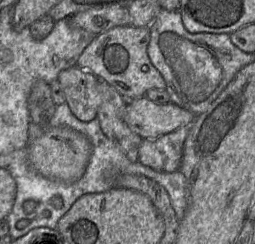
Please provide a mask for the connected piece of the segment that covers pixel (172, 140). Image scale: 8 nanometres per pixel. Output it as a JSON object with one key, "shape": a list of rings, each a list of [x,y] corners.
{"shape":[[[182,127],[156,139],[144,139],[139,148],[139,162],[159,172],[180,170],[188,134],[189,127]]]}

